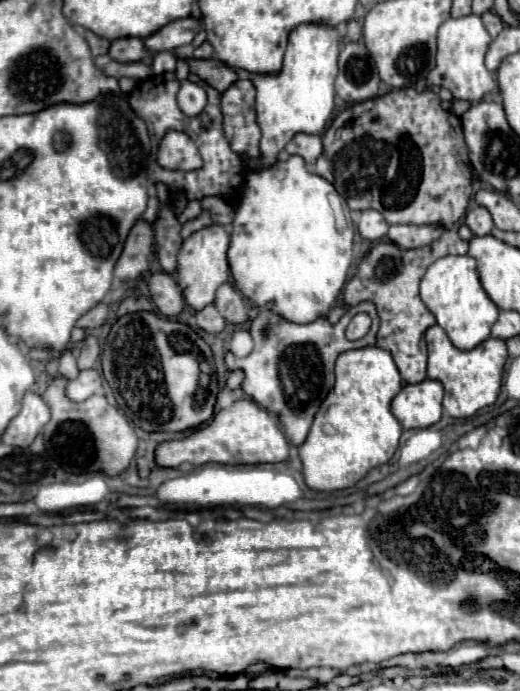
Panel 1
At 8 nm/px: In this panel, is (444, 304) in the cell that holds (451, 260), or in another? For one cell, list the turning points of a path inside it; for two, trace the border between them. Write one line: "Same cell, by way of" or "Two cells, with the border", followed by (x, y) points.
Same cell, by way of (434, 274), (442, 287)

